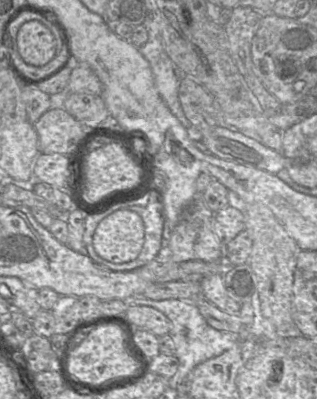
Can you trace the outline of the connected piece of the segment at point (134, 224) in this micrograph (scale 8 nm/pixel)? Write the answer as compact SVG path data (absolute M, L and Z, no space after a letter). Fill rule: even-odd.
M128 209L116 210L103 218L91 235L91 247L100 258L115 264L135 260L144 244L144 222Z

